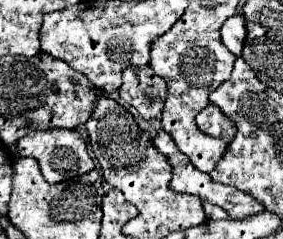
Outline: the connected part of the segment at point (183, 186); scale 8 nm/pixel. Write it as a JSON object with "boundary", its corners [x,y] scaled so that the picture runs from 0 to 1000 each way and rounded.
{"boundary":[[[580,544],[558,552],[558,569],[544,577],[544,603],[558,611],[558,628],[587,636],[587,653],[594,653],[594,669],[601,669],[601,686],[608,686],[608,753],[601,753],[601,787],[608,787],[608,795],[622,795],[622,803],[657,803],[657,812],[686,812],[686,820],[700,820],[714,845],[728,837],[728,845],[742,845],[742,854],[770,854],[770,862],[799,870],[820,912],[862,912],[862,904],[912,895],[912,887],[933,879],[926,854],[912,854],[883,812],[848,803],[848,795],[834,795],[827,778],[763,762],[763,753],[742,745],[742,728],[721,728],[721,720],[693,711],[693,703],[678,695],[678,678],[657,661],[657,644],[643,644],[643,636],[629,628],[615,577],[601,577],[601,561],[587,561]]]}

